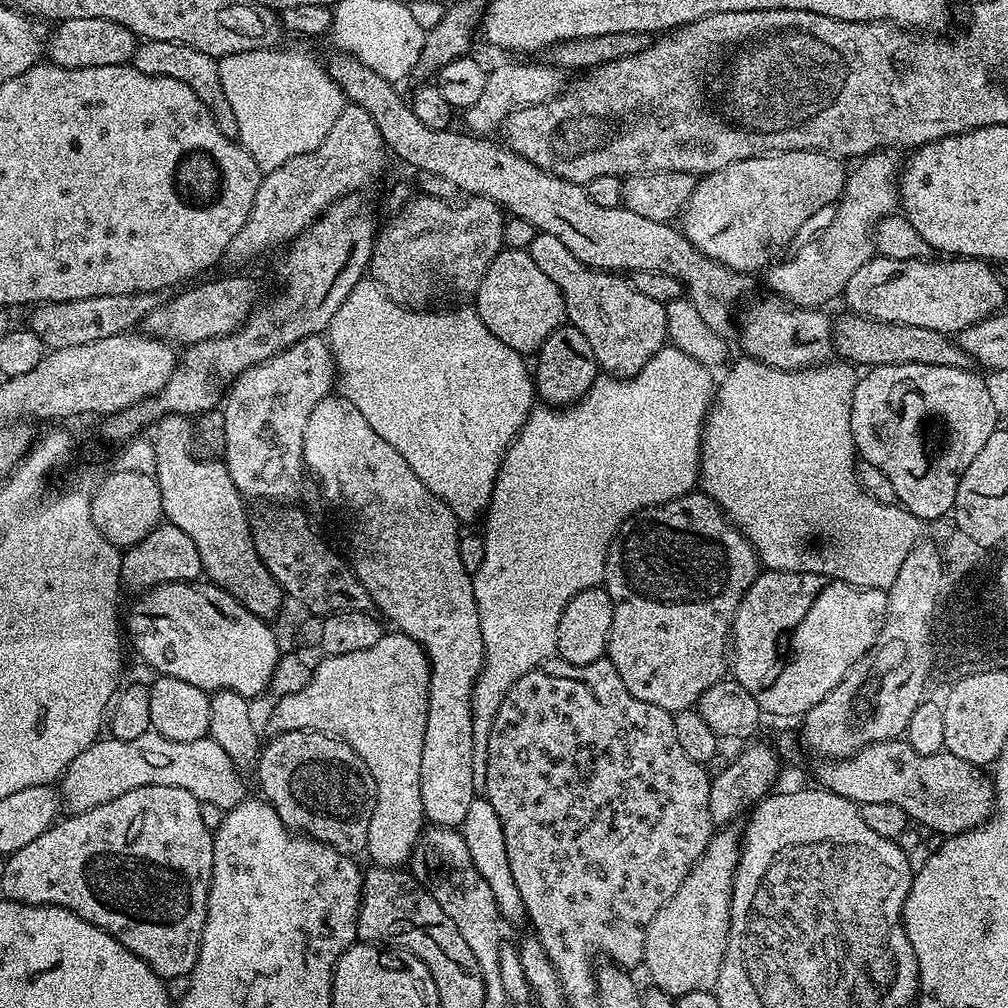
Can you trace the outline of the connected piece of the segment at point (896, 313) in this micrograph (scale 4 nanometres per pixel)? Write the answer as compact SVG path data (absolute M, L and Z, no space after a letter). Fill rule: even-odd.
M876 254L854 273L850 282L846 282L842 300L848 303L851 311L869 320L926 326L926 330L958 334L966 326L1001 311L1005 307L1004 288L1005 283L986 260L895 260Z

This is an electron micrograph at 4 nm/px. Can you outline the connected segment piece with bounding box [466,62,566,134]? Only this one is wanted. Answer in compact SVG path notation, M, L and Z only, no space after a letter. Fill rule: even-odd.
M551 63L545 64L500 64L488 72L488 85L482 90L482 98L474 106L466 109L468 116L467 131L472 134L492 134L499 129L508 115L518 108L528 108L532 104L541 104L554 100L565 87L565 73Z

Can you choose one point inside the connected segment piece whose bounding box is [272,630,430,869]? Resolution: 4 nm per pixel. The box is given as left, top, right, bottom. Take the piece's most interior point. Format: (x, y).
(376, 700)

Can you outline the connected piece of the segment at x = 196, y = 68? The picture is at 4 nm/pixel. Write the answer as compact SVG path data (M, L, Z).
M146 40L137 43L130 63L132 67L142 70L142 74L178 78L178 82L186 82L186 86L190 86L190 90L194 90L194 94L198 94L198 98L202 98L202 106L206 106L206 110L210 110L218 130L222 130L222 134L227 136L238 137L238 118L234 118L234 110L230 110L226 90L222 90L222 78L217 57L202 54L202 50L194 50L194 46L189 44Z

